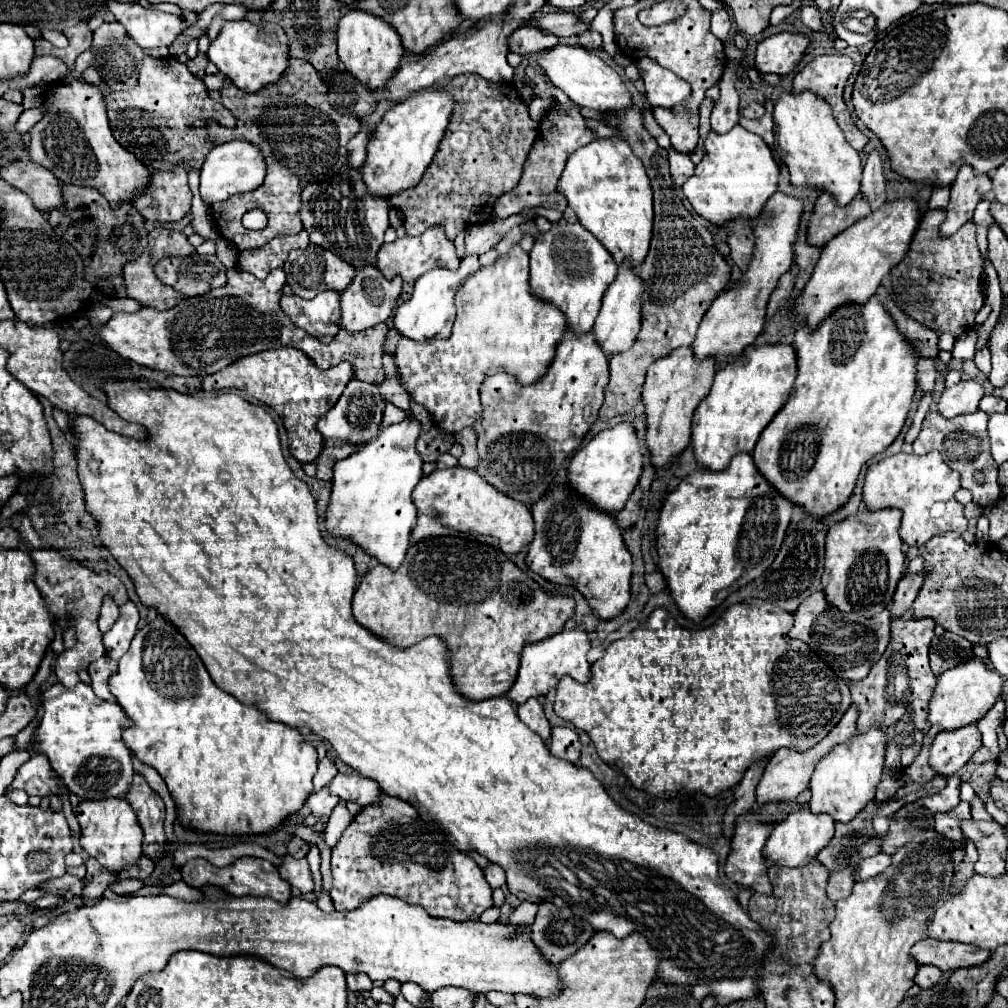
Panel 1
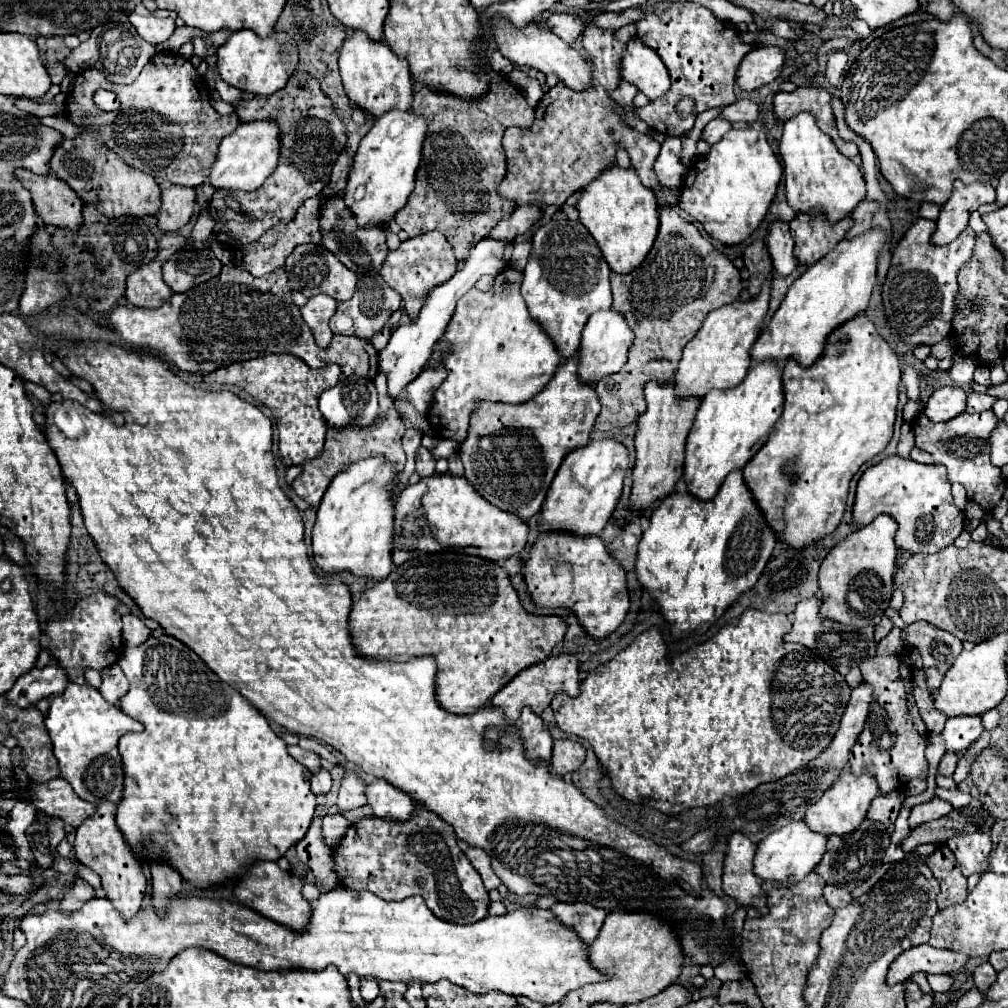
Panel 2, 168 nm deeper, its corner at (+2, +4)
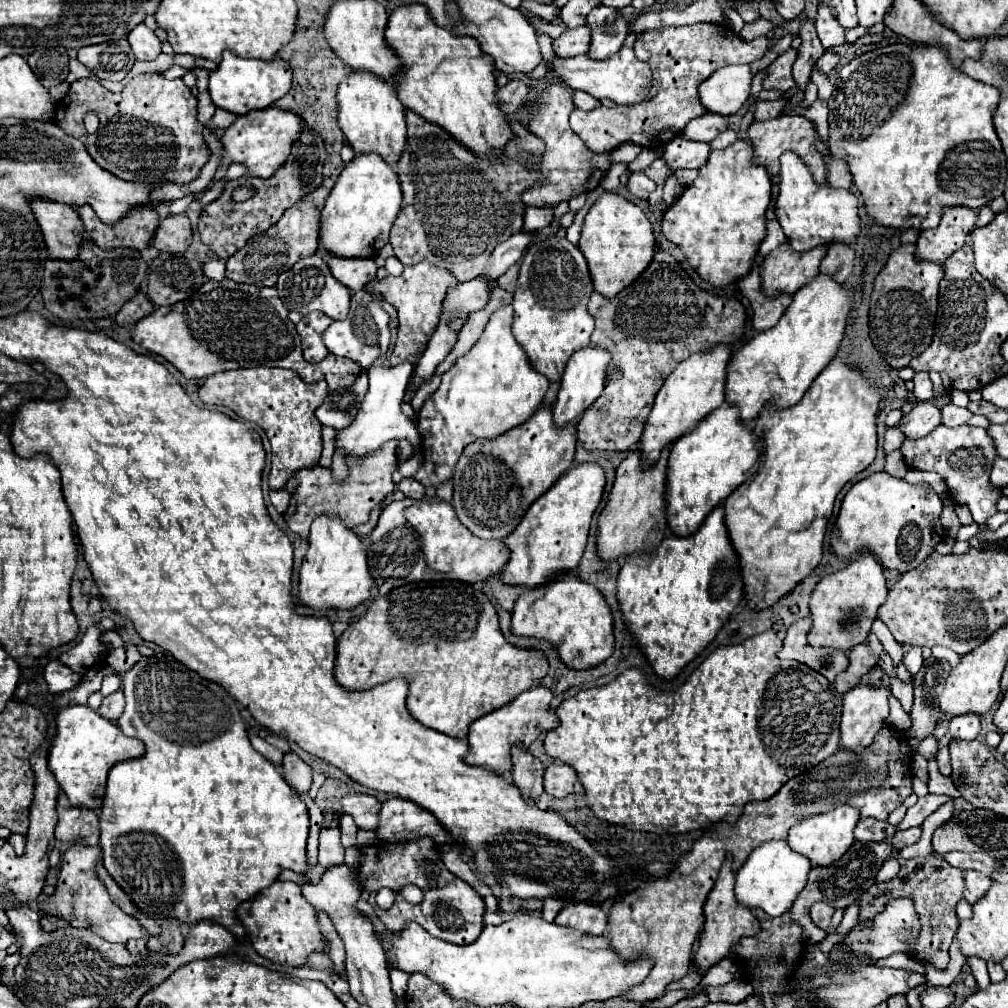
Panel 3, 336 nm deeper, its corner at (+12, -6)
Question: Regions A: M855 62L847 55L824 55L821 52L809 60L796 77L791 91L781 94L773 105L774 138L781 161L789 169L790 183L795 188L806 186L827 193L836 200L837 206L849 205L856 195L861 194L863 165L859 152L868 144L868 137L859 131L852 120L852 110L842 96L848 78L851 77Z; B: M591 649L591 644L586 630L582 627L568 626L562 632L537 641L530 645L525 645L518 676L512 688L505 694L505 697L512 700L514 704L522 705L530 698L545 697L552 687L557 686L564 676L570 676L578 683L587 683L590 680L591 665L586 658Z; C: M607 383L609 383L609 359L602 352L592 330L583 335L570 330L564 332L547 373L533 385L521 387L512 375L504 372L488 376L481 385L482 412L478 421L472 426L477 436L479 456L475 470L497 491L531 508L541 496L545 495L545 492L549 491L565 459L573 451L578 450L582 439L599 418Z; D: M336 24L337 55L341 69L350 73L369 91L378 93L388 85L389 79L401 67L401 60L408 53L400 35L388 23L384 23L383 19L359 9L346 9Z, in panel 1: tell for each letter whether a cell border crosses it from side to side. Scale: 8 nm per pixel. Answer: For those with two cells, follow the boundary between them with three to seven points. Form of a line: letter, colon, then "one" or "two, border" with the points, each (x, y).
A: two, border (790, 91), (809, 90), (818, 95), (831, 109), (833, 117), (847, 142), (858, 152)
B: one
C: one
D: one

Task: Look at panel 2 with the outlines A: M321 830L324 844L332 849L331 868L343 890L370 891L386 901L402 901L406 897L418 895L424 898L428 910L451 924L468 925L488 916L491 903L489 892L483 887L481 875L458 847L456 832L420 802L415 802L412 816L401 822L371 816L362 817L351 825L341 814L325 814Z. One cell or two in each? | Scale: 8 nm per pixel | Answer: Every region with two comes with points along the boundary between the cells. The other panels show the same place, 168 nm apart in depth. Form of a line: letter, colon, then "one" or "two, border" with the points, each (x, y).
A: two, border (350, 824), (341, 837), (332, 848)

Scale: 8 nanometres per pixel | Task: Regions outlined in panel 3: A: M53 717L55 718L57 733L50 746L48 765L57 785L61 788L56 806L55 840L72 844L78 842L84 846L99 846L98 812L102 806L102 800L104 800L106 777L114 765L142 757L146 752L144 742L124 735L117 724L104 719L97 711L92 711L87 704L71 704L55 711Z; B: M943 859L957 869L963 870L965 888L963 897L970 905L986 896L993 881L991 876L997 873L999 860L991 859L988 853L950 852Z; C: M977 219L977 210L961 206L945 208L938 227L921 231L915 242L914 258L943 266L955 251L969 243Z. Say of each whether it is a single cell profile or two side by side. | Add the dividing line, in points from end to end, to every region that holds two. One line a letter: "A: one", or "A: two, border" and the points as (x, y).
A: two, border (61, 792), (66, 795), (73, 805), (91, 808), (97, 813)
B: two, border (963, 870), (980, 870), (990, 877)
C: one

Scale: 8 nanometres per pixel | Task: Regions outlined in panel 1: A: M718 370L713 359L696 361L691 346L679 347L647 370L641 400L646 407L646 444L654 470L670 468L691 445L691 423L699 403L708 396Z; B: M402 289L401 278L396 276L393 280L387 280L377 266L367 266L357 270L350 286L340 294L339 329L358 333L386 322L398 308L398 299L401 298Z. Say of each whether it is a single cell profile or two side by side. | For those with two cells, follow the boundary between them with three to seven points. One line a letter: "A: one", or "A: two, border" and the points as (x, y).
A: one
B: one

